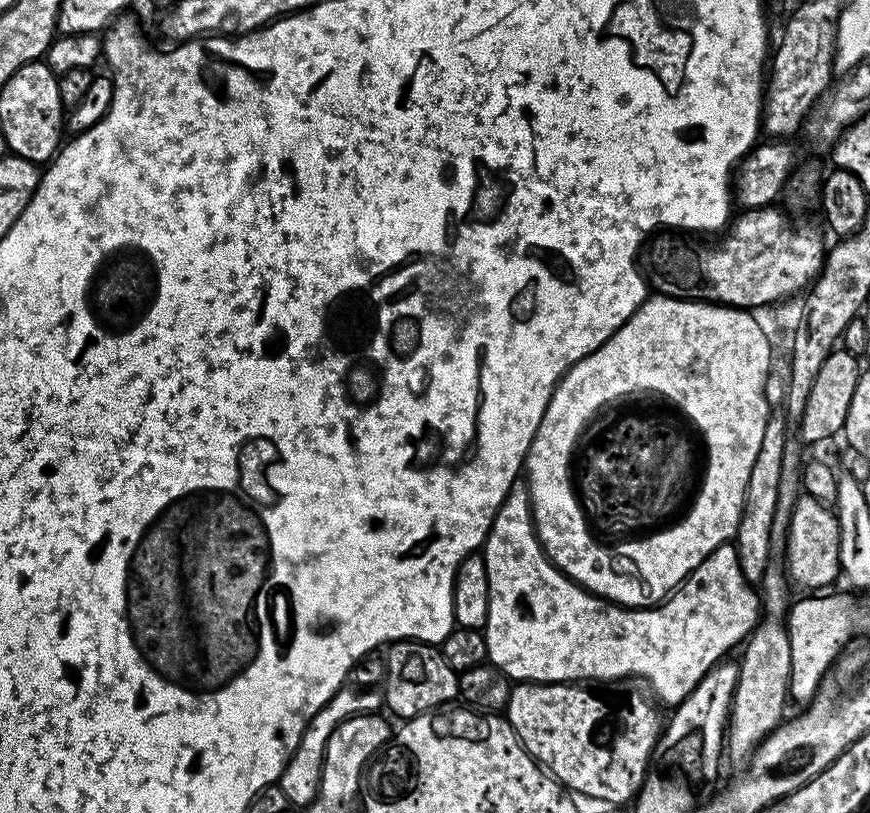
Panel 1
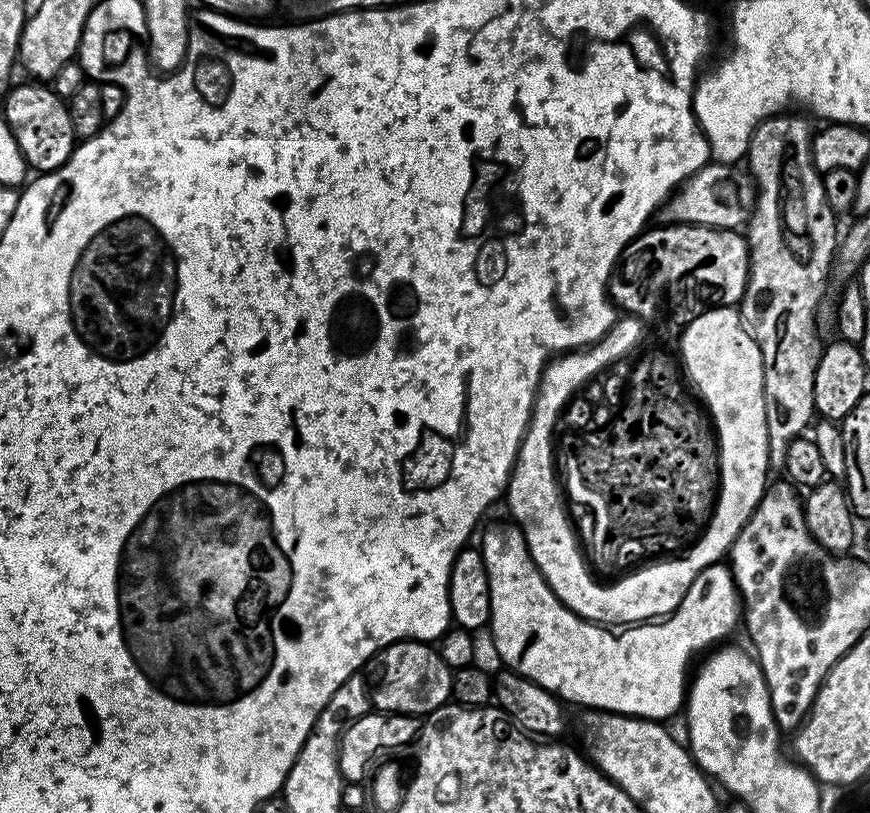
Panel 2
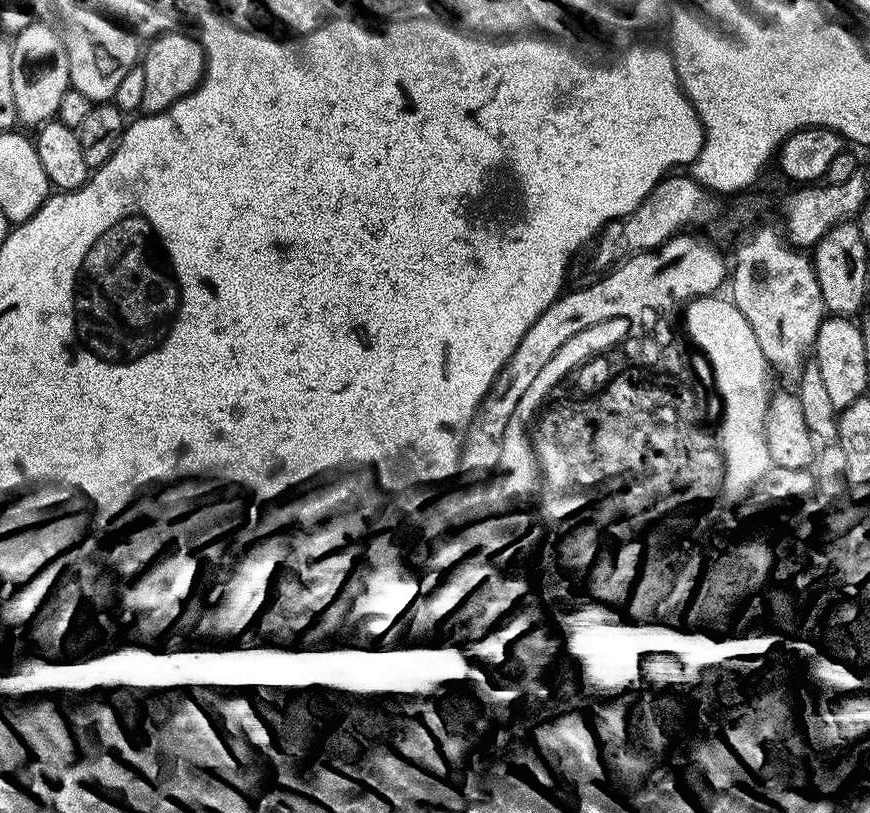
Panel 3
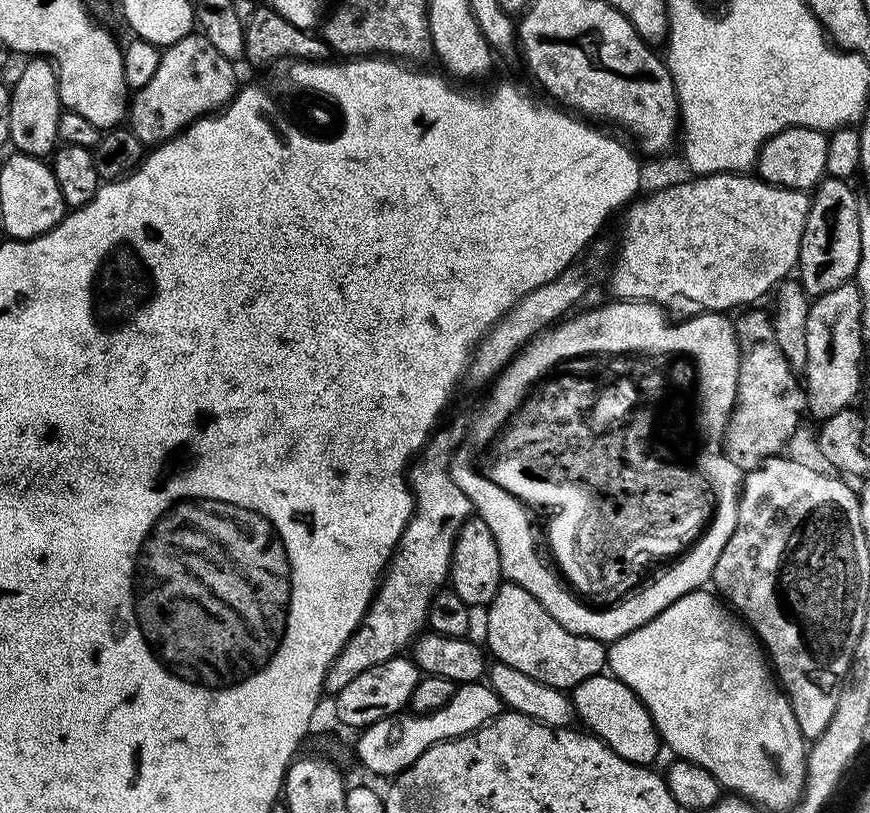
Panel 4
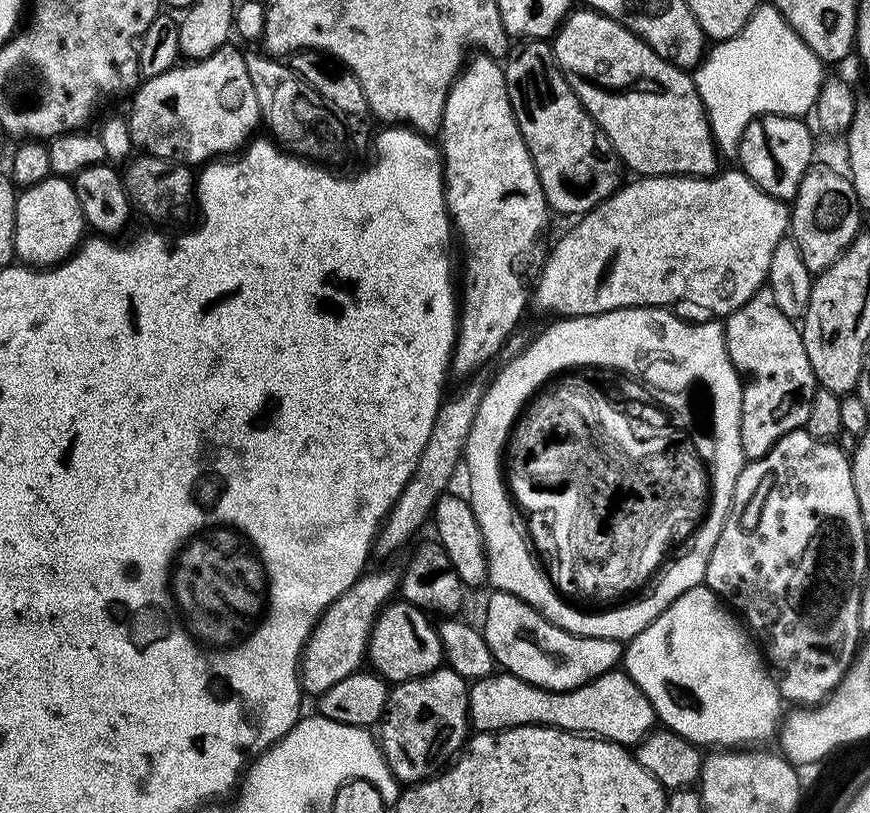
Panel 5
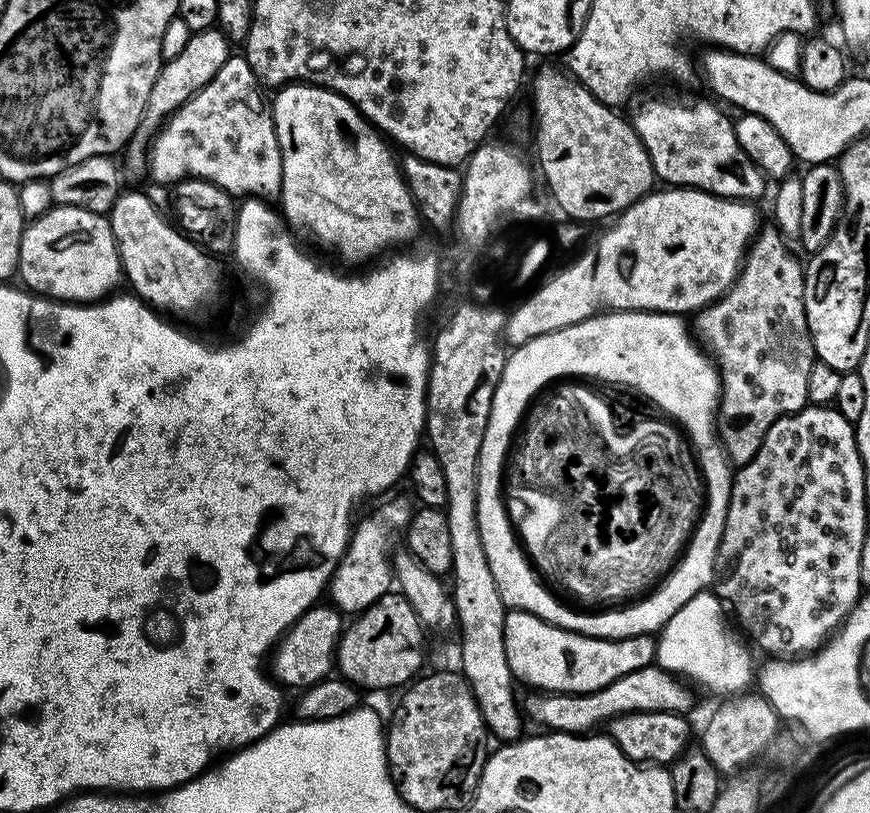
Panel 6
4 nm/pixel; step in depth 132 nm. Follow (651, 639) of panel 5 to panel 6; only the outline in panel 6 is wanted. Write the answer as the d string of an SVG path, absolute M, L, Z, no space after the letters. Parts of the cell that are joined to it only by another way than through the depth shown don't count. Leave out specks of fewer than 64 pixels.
M715 591L694 594L694 598L690 598L690 602L686 602L686 606L682 606L682 610L678 610L678 614L674 614L674 618L670 618L670 622L660 629L655 659L664 671L685 681L693 680L698 687L717 692L720 698L743 693L751 685L748 683L754 680L752 656L747 646L728 629L724 612L725 605Z

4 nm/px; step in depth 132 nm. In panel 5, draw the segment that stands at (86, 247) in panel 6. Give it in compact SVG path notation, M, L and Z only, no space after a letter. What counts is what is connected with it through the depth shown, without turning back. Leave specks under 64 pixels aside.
M51 174L25 187L16 197L15 259L39 269L60 264L80 247L86 236L86 209L71 179Z

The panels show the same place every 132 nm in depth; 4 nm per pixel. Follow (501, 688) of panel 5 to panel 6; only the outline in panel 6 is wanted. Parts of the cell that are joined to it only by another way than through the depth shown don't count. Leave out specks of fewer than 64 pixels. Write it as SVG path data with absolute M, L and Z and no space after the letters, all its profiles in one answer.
M649 666L642 670L634 670L606 686L602 690L593 692L554 692L551 694L528 694L532 696L523 697L522 708L527 719L536 724L545 724L545 729L553 732L571 732L573 734L584 734L595 724L603 725L612 720L618 714L627 712L663 712L687 713L692 700L688 692L683 688L677 677L671 672L664 671L659 666Z

